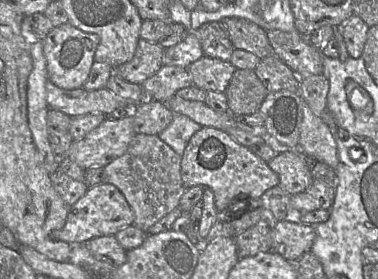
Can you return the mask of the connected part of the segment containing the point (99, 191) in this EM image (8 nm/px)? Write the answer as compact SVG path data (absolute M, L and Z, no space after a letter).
M102 182L89 187L84 196L70 206L65 225L52 232L52 239L83 244L97 237L115 235L133 222L134 212L121 191L113 184Z

